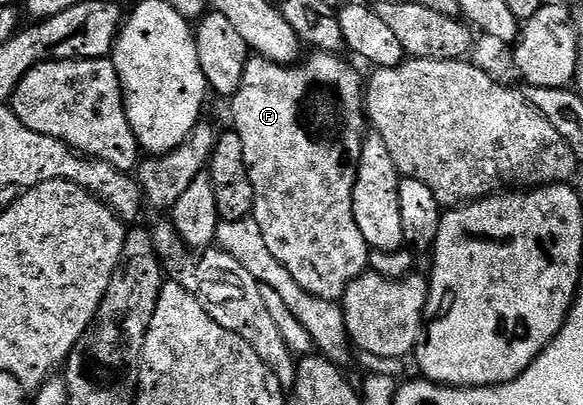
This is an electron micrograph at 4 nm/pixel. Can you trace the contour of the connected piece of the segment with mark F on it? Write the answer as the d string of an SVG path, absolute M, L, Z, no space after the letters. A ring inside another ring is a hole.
M334 53L311 54L312 58L301 60L294 65L275 65L272 61L265 61L263 57L253 56L246 63L246 71L242 79L242 87L231 97L232 121L234 131L242 139L242 155L246 155L246 167L250 175L250 183L254 183L254 207L252 217L260 228L259 240L270 247L270 255L294 275L298 287L310 291L310 295L318 295L318 299L340 301L344 296L344 288L354 279L358 279L368 269L368 254L370 252L366 239L362 239L362 231L358 231L358 223L354 223L354 203L352 192L356 182L356 163L360 160L360 152L364 146L366 136L366 85L360 77L343 61L343 56Z

